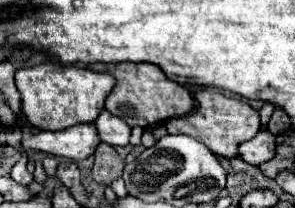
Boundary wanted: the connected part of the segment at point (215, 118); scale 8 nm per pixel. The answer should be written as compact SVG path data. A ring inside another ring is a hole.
M200 89L200 91L194 93L194 99L196 99L196 107L190 115L174 117L174 119L166 121L166 131L168 133L190 135L190 137L202 141L208 149L212 149L214 155L234 159L234 157L238 157L238 145L252 139L260 131L258 111L252 109L242 99L226 97L226 95L222 95L214 89Z

